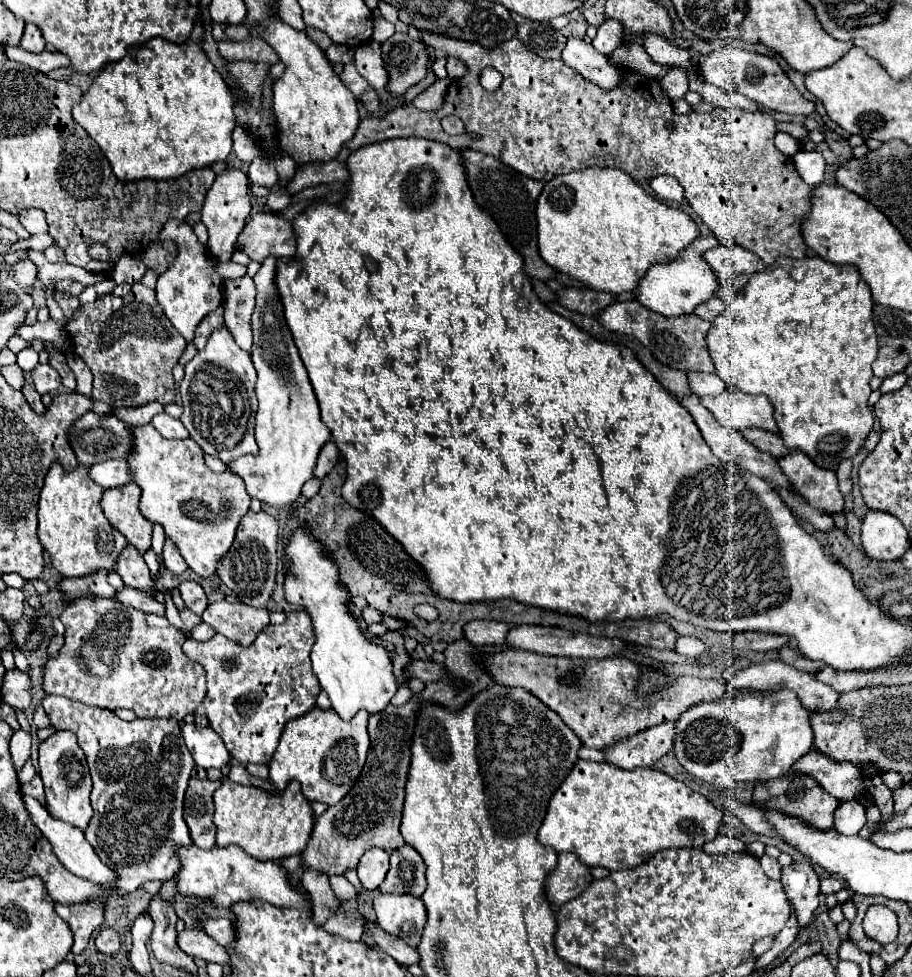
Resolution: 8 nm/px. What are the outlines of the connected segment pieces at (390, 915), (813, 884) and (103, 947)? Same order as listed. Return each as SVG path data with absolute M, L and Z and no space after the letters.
M380 893L374 897L374 911L378 915L378 925L386 933L404 939L410 947L418 947L426 925L426 907L422 899Z
M792 863L782 869L782 885L794 907L798 929L806 929L818 909L820 879L810 863Z
M102 929L96 939L96 949L104 955L116 955L118 949L120 949L120 935L114 931L114 929Z

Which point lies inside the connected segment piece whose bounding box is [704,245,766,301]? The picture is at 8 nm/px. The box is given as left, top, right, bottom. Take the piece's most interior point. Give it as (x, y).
(733, 265)

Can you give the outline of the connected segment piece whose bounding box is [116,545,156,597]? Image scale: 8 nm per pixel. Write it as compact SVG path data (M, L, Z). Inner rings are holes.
M132 545L122 553L122 559L118 559L118 571L116 573L122 577L124 585L134 587L134 589L138 589L150 597L156 593L148 565L144 563L142 555L138 551L134 551Z

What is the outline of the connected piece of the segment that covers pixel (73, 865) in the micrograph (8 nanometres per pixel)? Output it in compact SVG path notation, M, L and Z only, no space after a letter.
M24 795L24 805L26 805L26 811L30 813L34 825L36 825L36 827L42 831L42 835L50 841L56 857L62 861L62 865L64 865L70 873L74 873L74 875L78 875L78 877L84 877L84 879L88 879L88 881L92 881L92 883L96 883L96 885L114 881L114 873L110 873L108 867L98 859L98 855L94 853L92 845L84 839L82 829L72 827L72 825L66 823L66 821L54 819L54 817L52 817L34 797L30 797L30 795Z

